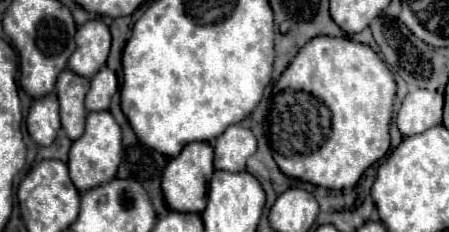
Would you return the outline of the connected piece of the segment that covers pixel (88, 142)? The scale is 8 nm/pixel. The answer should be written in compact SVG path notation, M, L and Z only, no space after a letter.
M89 112L85 132L83 132L81 138L77 138L71 144L69 162L67 162L71 180L77 186L77 190L85 192L85 190L91 190L93 186L101 186L101 184L113 180L117 166L121 162L121 150L123 150L121 128L115 122L113 114L111 112Z

